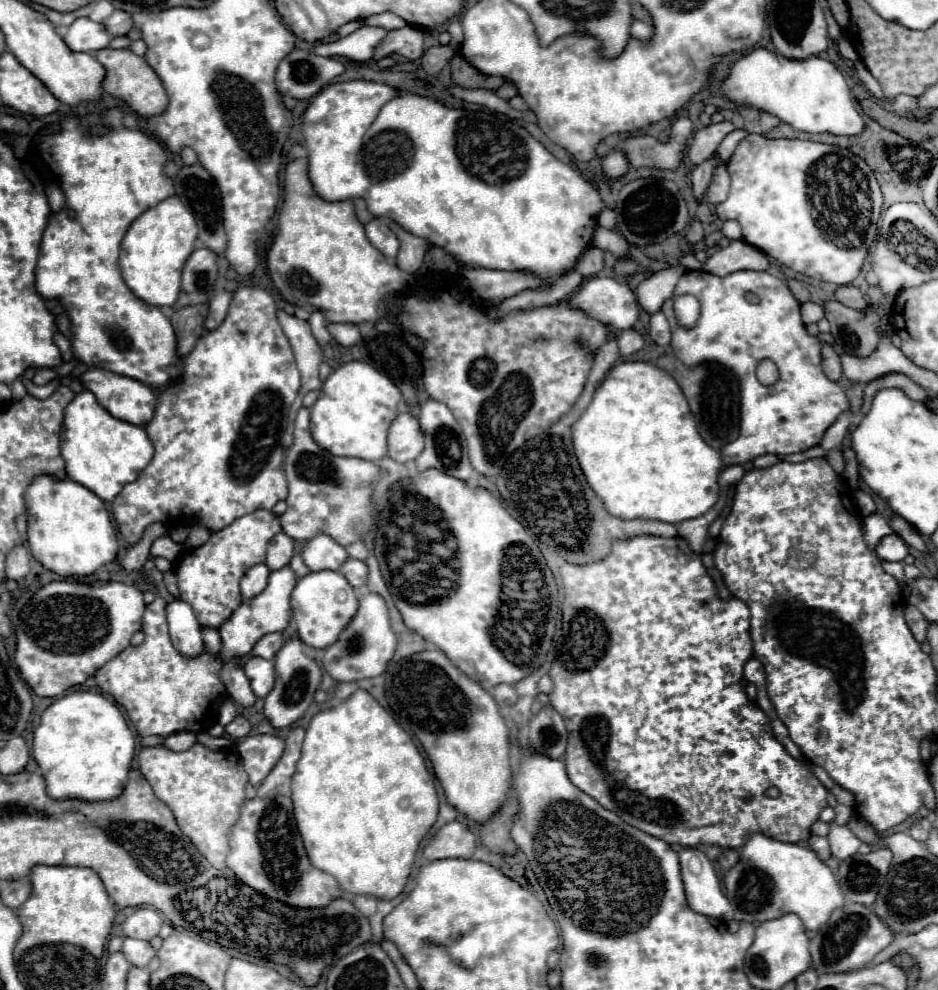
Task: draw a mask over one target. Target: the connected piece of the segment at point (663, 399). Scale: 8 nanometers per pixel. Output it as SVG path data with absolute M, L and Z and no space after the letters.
M621 362L615 368L611 368L611 372L607 374L605 382L601 384L601 388L595 392L591 404L587 406L587 410L583 412L583 416L573 424L573 446L575 446L575 454L579 460L579 466L589 482L589 486L595 490L595 494L603 500L605 508L609 514L623 518L623 520L661 520L661 522L671 522L671 524L679 524L683 520L691 520L691 518L699 518L703 516L719 498L719 472L723 470L723 460L721 460L721 452L707 446L707 442L703 442L703 438L699 436L697 428L695 428L695 420L691 418L691 410L687 406L687 400L683 398L683 392L679 390L677 382L663 372L661 368L649 364L649 362Z

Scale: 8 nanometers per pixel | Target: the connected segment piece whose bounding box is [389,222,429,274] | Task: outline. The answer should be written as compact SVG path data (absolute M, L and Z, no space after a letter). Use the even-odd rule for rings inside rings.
M389 222L389 226L391 226L391 230L397 234L397 238L401 242L399 254L395 258L397 266L401 270L409 272L409 274L415 274L421 268L423 260L425 260L425 250L427 250L429 244L423 238L415 236L415 234L411 234L407 230L403 230L397 222Z

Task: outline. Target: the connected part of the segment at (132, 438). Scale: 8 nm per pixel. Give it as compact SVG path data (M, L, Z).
M89 390L77 394L65 410L61 450L67 478L89 488L105 502L111 502L125 484L133 482L153 456L153 446L145 428L113 418L103 406L99 406L97 398Z

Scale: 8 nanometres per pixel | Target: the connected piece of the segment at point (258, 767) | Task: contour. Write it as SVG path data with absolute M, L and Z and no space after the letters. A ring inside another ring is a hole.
M263 734L263 740L248 735L238 740L235 747L243 760L249 782L257 788L279 762L285 750L285 740L276 734Z

